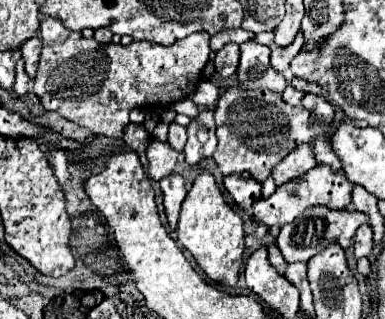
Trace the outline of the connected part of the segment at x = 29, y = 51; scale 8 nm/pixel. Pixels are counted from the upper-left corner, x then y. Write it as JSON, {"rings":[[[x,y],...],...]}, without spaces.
{"rings":[[[32,37],[28,39],[22,47],[22,59],[24,59],[24,69],[28,73],[28,77],[34,77],[36,73],[36,65],[38,65],[38,55],[40,55],[40,43],[38,43],[38,37]]]}

